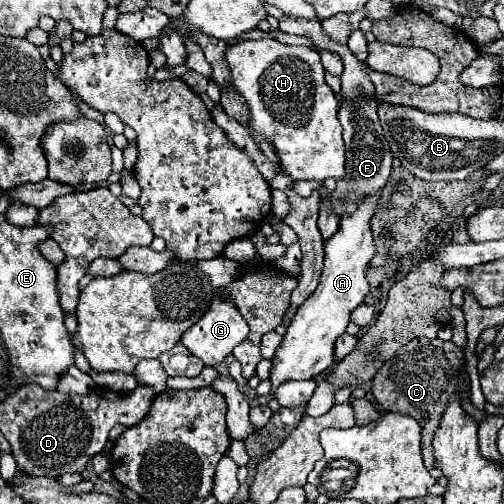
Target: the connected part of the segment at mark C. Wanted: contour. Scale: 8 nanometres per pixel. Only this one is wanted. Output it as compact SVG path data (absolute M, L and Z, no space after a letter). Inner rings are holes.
M412 339L406 343L394 359L390 359L386 365L382 365L380 373L372 379L372 395L374 399L384 407L384 411L390 413L404 413L414 417L422 427L422 457L426 469L434 467L434 455L432 455L432 437L438 429L440 417L446 409L446 403L452 395L452 391L460 385L460 371L464 363L464 353L460 347L456 347L452 341L440 341L440 339Z

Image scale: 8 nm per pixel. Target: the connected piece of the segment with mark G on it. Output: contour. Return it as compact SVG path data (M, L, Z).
M216 295L214 303L208 307L206 315L202 315L202 319L194 327L190 327L182 335L180 341L192 355L200 357L206 367L214 367L214 365L222 363L232 353L232 349L248 337L248 331L250 331L248 323L242 319L240 311L232 303L228 303L228 301L224 301L222 297Z

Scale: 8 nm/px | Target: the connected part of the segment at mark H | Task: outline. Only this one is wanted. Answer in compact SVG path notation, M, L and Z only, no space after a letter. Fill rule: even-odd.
M276 39L242 41L226 47L224 59L230 69L228 83L220 91L236 91L248 103L248 121L266 141L272 143L278 163L286 175L294 181L324 181L328 177L342 179L346 167L346 147L342 139L342 125L338 121L338 99L324 81L320 55L310 47L284 45Z

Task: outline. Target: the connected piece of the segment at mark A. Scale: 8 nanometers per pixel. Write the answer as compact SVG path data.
M380 193L366 195L352 215L340 217L338 231L324 243L324 267L316 291L306 299L306 303L294 315L284 341L272 359L272 391L290 379L314 379L324 373L334 363L334 341L346 331L350 323L350 311L356 309L364 297L370 293L366 281L366 269L376 253L374 237L370 229L370 219L380 203Z

